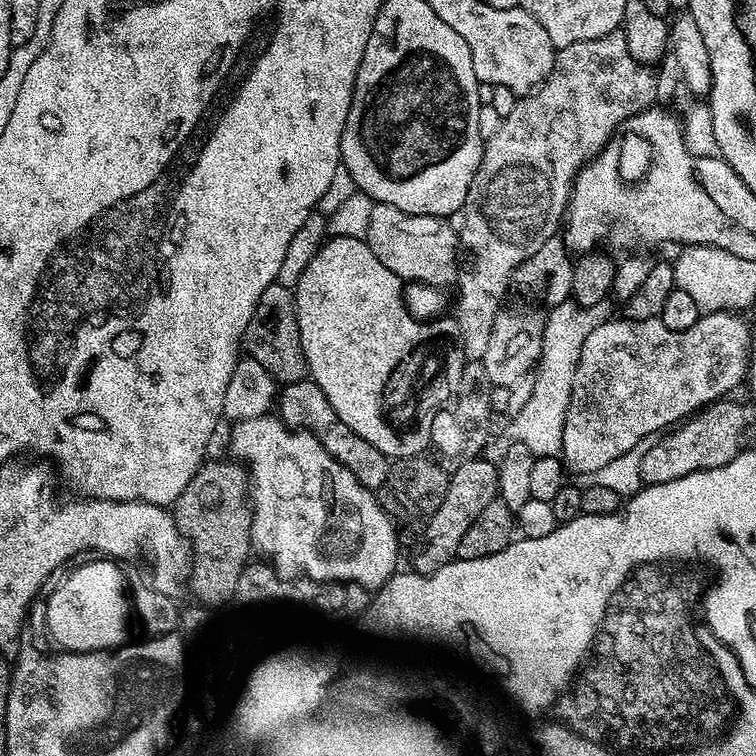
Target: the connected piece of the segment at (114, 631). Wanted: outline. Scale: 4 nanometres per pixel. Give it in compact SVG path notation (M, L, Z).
M92 558L92 561L86 562L74 569L54 590L45 601L44 615L45 615L45 631L49 632L51 638L59 645L58 648L69 652L94 652L114 650L127 641L128 634L128 612L130 616L130 600L128 597L128 589L124 582L124 574L120 570L121 565L110 558Z

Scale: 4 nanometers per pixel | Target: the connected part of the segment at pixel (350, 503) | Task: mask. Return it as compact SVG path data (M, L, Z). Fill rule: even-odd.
M267 414L256 418L246 418L235 421L232 428L232 452L231 455L237 461L246 465L248 479L250 481L250 507L252 510L252 542L255 551L261 552L263 559L271 564L281 577L300 578L307 577L310 580L322 580L325 582L349 582L360 584L369 590L378 590L398 571L396 555L400 552L400 540L396 537L396 524L388 517L388 512L376 501L377 493L362 483L343 462L328 453L328 447L320 441L315 432L289 428L279 415Z

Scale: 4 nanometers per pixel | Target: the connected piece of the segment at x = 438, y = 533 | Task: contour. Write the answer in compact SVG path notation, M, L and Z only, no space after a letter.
M477 458L466 460L455 465L456 473L453 471L448 478L448 489L446 498L442 498L442 506L434 510L432 516L427 517L424 529L412 548L411 567L418 572L433 572L442 566L446 566L452 560L457 559L456 551L462 542L462 534L470 530L474 518L490 506L490 502L497 499L499 493L499 470L495 463Z

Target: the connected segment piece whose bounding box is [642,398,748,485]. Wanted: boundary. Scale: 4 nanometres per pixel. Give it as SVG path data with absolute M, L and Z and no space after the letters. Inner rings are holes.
M732 398L717 400L716 403L709 404L706 414L697 415L681 423L675 430L661 435L658 446L653 446L646 453L646 458L642 458L644 484L674 482L674 478L686 478L686 474L726 466L726 462L733 460L742 451L740 435L743 434L747 424L748 416L744 413L743 406L735 404Z

